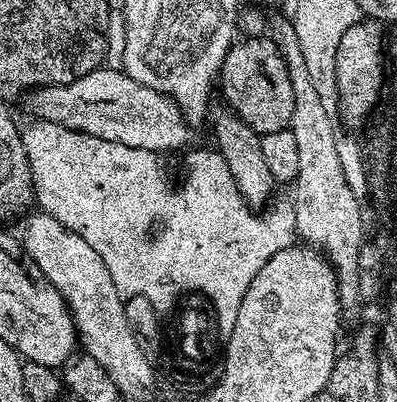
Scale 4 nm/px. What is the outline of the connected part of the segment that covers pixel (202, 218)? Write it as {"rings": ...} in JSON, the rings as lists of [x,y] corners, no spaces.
{"rings":[[[34,120],[30,125],[22,128],[22,141],[24,150],[28,154],[30,169],[34,175],[34,195],[41,211],[56,218],[68,230],[80,234],[96,254],[108,266],[108,274],[112,274],[112,282],[116,290],[123,298],[131,296],[143,296],[152,302],[155,308],[165,310],[170,308],[185,292],[199,292],[202,296],[210,299],[210,304],[214,307],[214,312],[218,315],[218,324],[222,327],[222,332],[228,334],[236,322],[236,310],[240,310],[240,302],[244,302],[244,294],[248,290],[250,280],[256,278],[260,266],[272,258],[272,254],[280,254],[280,250],[295,247],[296,229],[294,227],[294,206],[289,199],[275,199],[265,210],[258,211],[246,203],[246,199],[240,194],[236,182],[232,178],[232,170],[228,170],[228,162],[217,150],[210,152],[194,152],[186,160],[186,177],[182,184],[174,185],[170,181],[170,176],[166,173],[166,168],[161,164],[159,153],[148,150],[136,150],[132,146],[124,146],[120,142],[108,142],[104,138],[96,138],[92,134],[84,134],[76,130],[68,130],[64,125],[47,120]]]}

